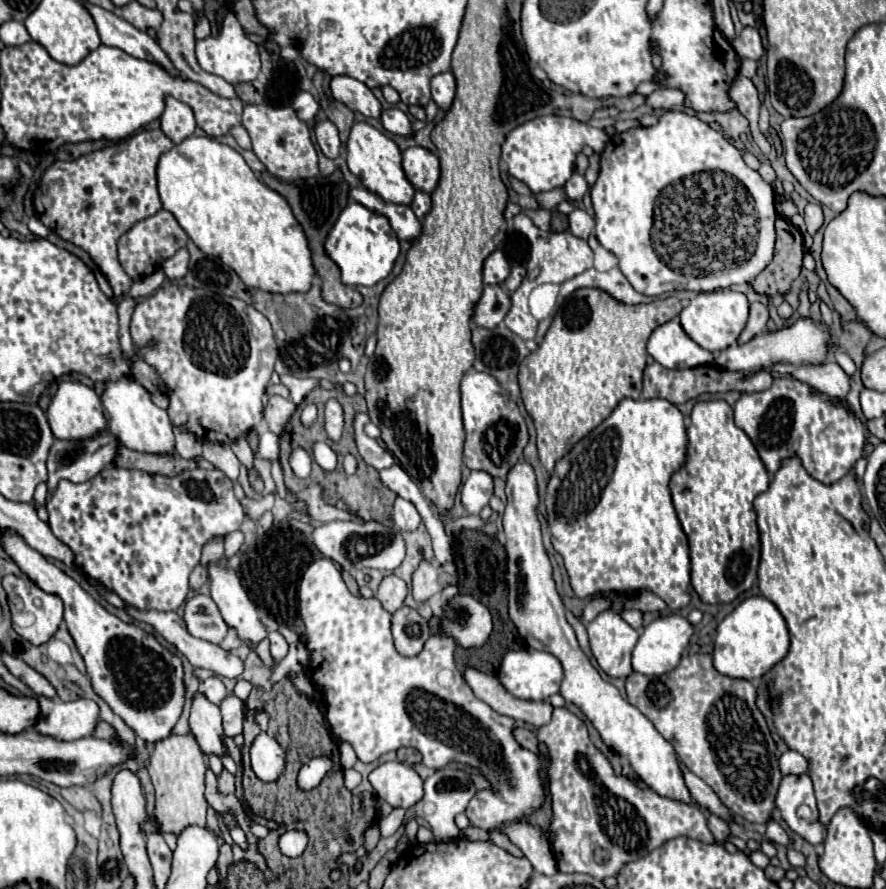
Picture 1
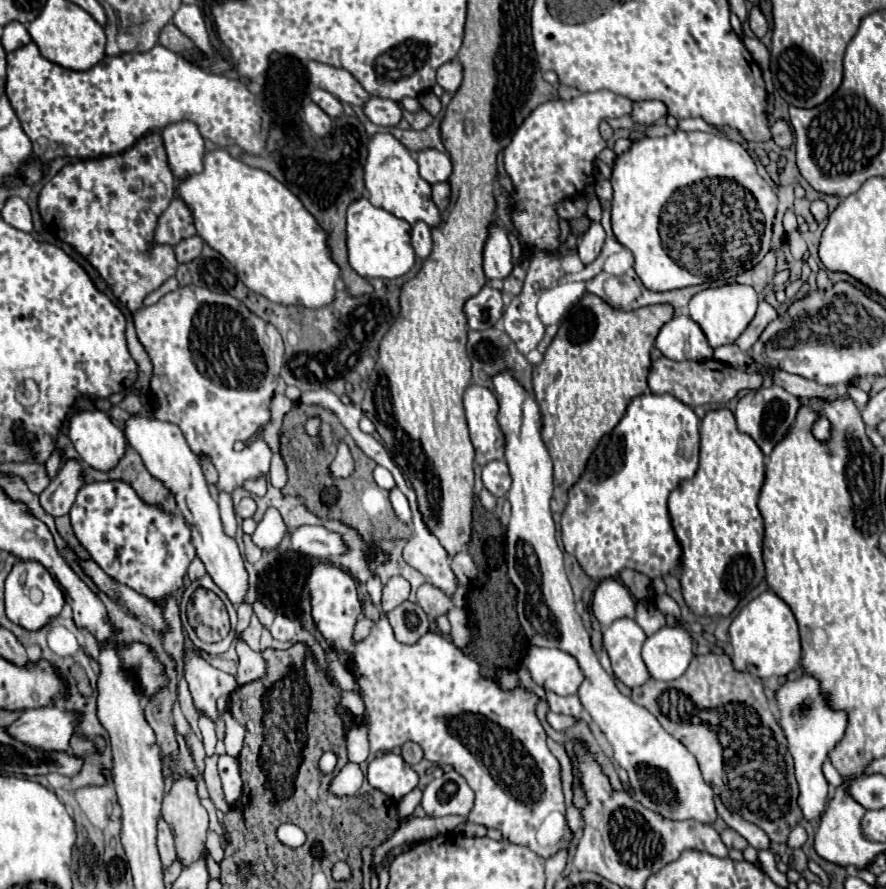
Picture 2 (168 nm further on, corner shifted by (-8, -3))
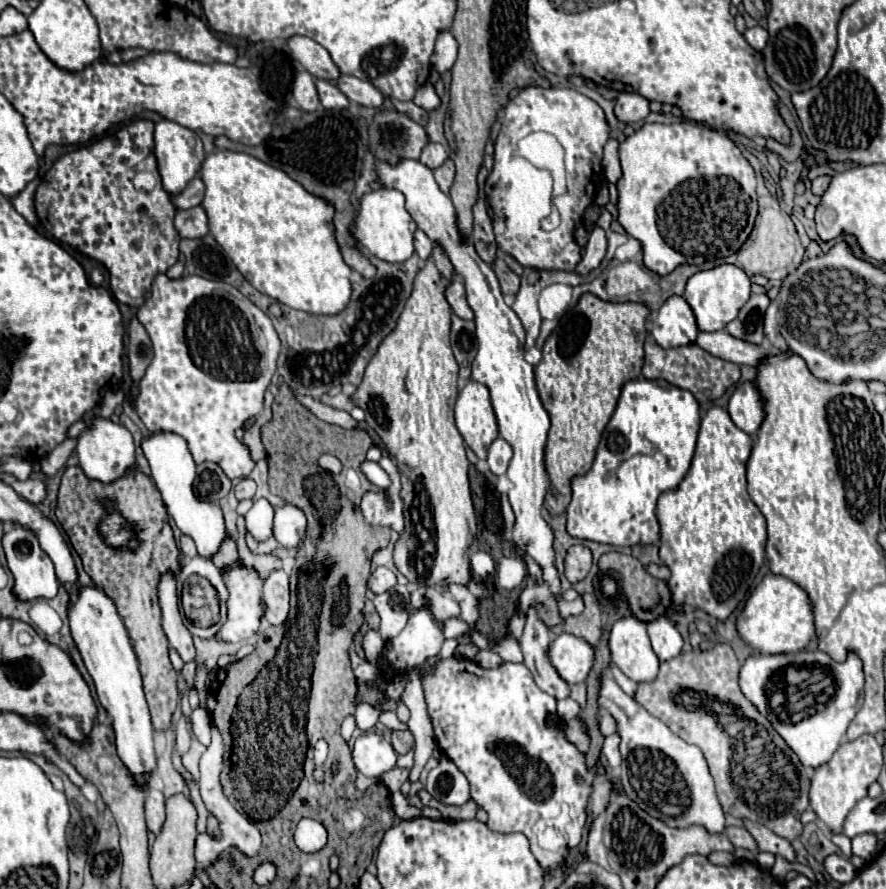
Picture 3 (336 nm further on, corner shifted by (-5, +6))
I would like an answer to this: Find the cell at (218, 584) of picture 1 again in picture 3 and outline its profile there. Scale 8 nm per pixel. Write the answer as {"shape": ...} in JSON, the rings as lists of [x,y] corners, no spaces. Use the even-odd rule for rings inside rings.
{"shape":[[[159,432],[159,434],[151,434],[149,438],[143,440],[143,452],[149,460],[151,466],[151,474],[153,480],[163,496],[163,502],[167,506],[167,512],[173,516],[175,524],[179,526],[179,530],[187,536],[191,536],[197,544],[197,552],[203,558],[211,558],[219,544],[225,538],[225,520],[221,514],[219,504],[213,502],[203,502],[197,492],[195,492],[195,480],[197,480],[197,472],[195,472],[195,462],[187,450],[187,444],[181,436],[177,434],[169,434],[169,432]]]}

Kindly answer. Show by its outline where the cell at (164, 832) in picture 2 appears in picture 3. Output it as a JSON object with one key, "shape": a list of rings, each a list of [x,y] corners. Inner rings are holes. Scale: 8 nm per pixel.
{"shape":[[[149,790],[147,800],[145,800],[145,818],[147,818],[147,828],[153,834],[159,834],[163,822],[165,822],[165,796],[161,790]]]}

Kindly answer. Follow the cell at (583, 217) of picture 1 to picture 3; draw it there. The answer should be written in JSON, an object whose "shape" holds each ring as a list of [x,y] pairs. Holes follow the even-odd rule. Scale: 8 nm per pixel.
{"shape":[[[595,226],[593,232],[589,234],[589,242],[587,242],[587,248],[585,248],[585,254],[581,258],[581,262],[577,264],[575,272],[577,274],[589,274],[591,270],[595,270],[601,260],[605,258],[605,252],[607,252],[607,238],[605,238],[605,230]]]}

